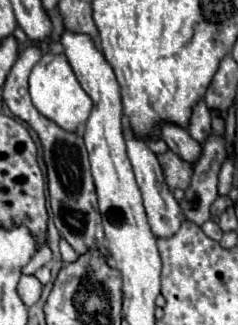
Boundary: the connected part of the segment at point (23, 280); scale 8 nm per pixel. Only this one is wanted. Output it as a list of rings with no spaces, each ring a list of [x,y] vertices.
[[[20,276],[18,296],[26,306],[34,306],[40,300],[40,292],[42,292],[42,284],[34,276]]]

